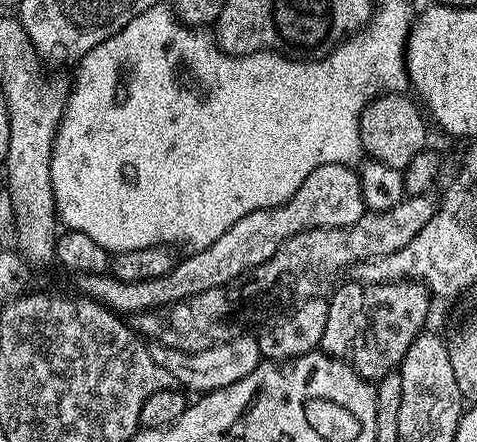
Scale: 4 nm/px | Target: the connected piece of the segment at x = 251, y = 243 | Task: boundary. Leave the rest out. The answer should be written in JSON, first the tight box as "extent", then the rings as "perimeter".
{"extent":[75,165,366,318],"perimeter":[[[350,165],[319,166],[319,170],[311,170],[311,174],[303,178],[303,186],[299,186],[299,190],[295,190],[295,194],[291,194],[287,202],[274,208],[243,214],[243,218],[239,218],[239,222],[235,222],[231,230],[223,230],[223,234],[219,234],[219,238],[215,238],[211,246],[190,251],[186,260],[178,259],[165,276],[147,278],[143,282],[123,282],[111,274],[102,274],[77,276],[75,282],[81,291],[78,293],[84,299],[104,304],[109,311],[116,312],[122,318],[132,318],[140,312],[155,310],[164,304],[203,294],[203,290],[215,290],[267,262],[267,258],[271,258],[271,254],[275,254],[275,250],[279,250],[279,246],[283,246],[287,238],[316,228],[346,228],[359,222],[366,211],[361,177]]]}

